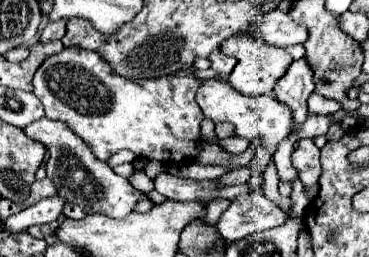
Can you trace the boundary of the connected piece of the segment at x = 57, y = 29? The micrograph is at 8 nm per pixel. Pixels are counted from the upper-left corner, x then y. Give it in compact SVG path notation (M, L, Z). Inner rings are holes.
M56 20L52 24L48 24L42 32L42 42L48 42L48 40L54 40L54 38L62 38L64 36L64 28L66 28L68 20Z

